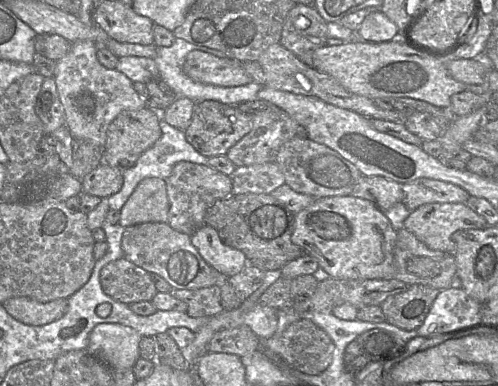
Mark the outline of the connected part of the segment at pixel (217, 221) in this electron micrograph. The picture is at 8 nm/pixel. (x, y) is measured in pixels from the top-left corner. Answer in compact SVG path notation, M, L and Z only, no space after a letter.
M231 194L216 200L207 210L205 224L214 228L221 241L240 250L249 264L263 271L278 271L290 261L305 254L302 247L292 242L294 217L283 203L271 194Z

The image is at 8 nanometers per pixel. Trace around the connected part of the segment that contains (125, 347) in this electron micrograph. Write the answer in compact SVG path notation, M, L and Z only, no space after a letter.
M101 323L92 329L86 350L115 369L132 369L140 357L139 342L142 337L128 326Z

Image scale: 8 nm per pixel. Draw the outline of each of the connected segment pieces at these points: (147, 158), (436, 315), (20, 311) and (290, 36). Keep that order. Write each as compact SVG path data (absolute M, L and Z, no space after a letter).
M160 118L159 127L161 129L161 137L159 140L139 157L134 166L123 170L122 188L117 193L108 197L110 210L120 211L136 186L143 179L155 177L166 180L170 176L174 165L180 161L207 165L208 158L200 154L190 143L188 143L183 130L171 126L162 118Z
M462 287L439 291L423 324L416 328L417 337L451 335L481 323L480 305Z
M28 297L5 300L4 309L14 319L31 326L42 326L61 318L68 307L67 299L39 302Z
M296 3L284 22L280 44L303 63L312 66L312 56L327 41L327 21L313 5Z

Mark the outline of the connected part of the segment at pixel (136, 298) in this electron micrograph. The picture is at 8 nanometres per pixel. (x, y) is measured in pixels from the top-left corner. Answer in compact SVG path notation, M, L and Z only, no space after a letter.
M124 257L109 262L102 268L100 282L106 295L127 305L152 301L158 292L151 273Z

